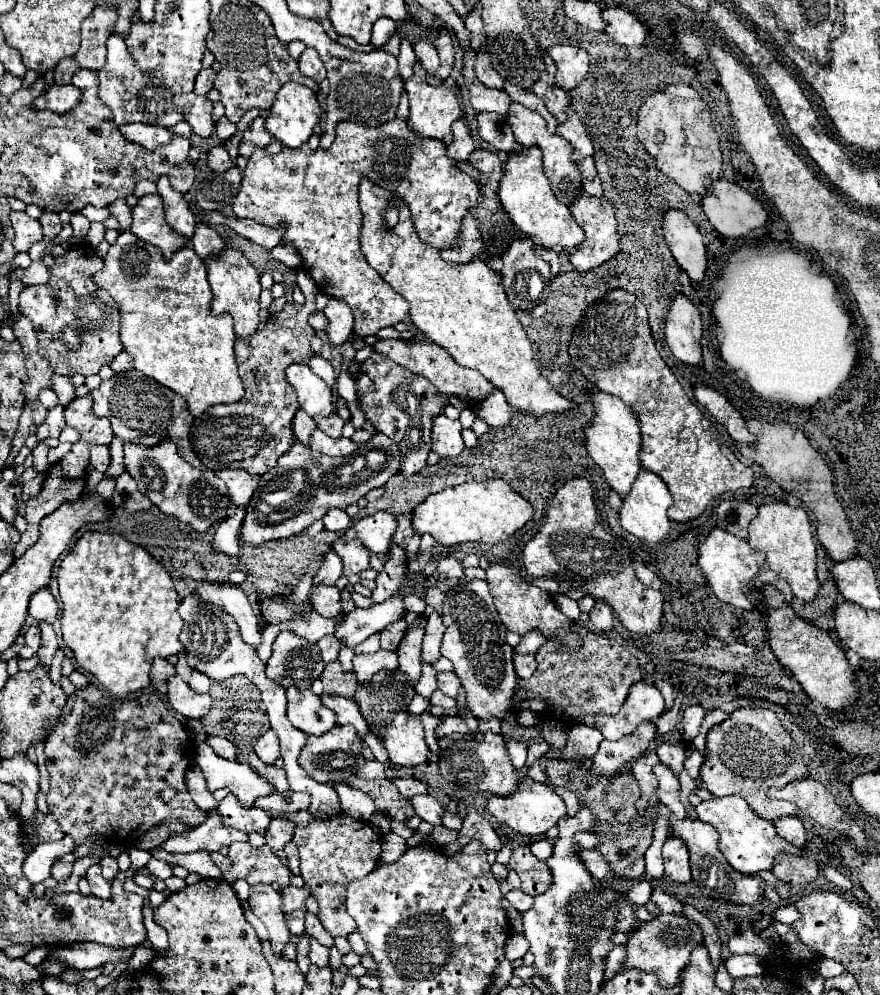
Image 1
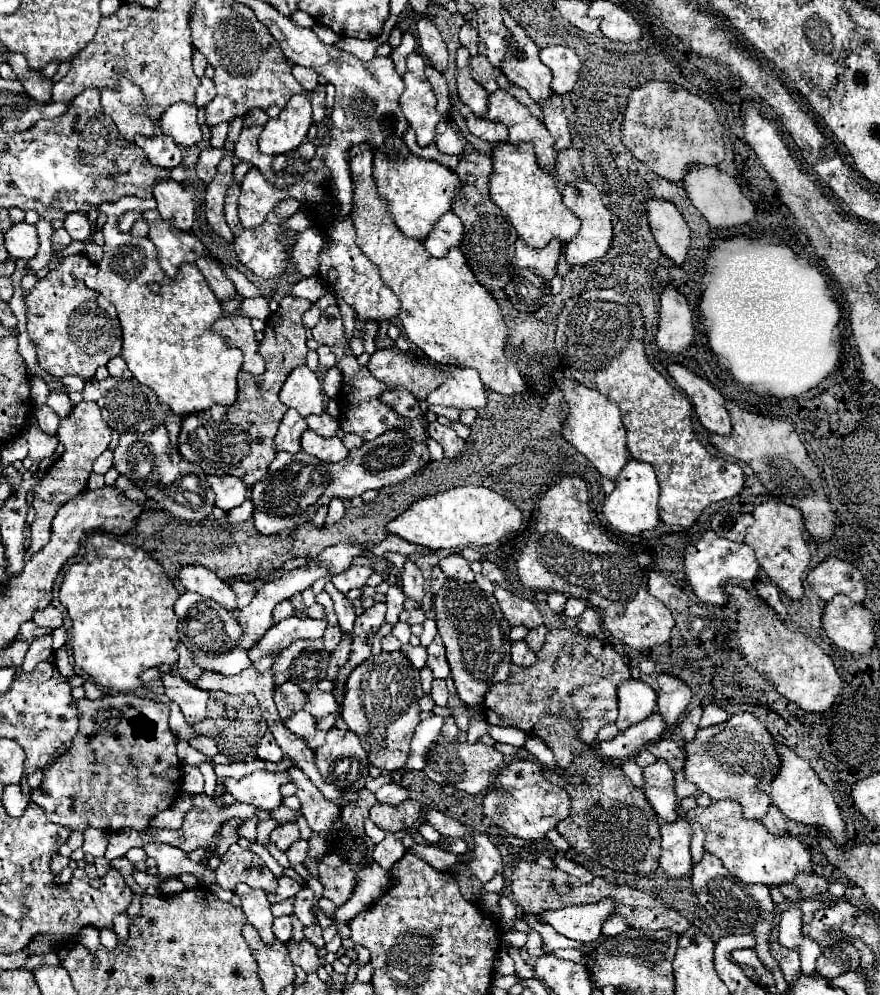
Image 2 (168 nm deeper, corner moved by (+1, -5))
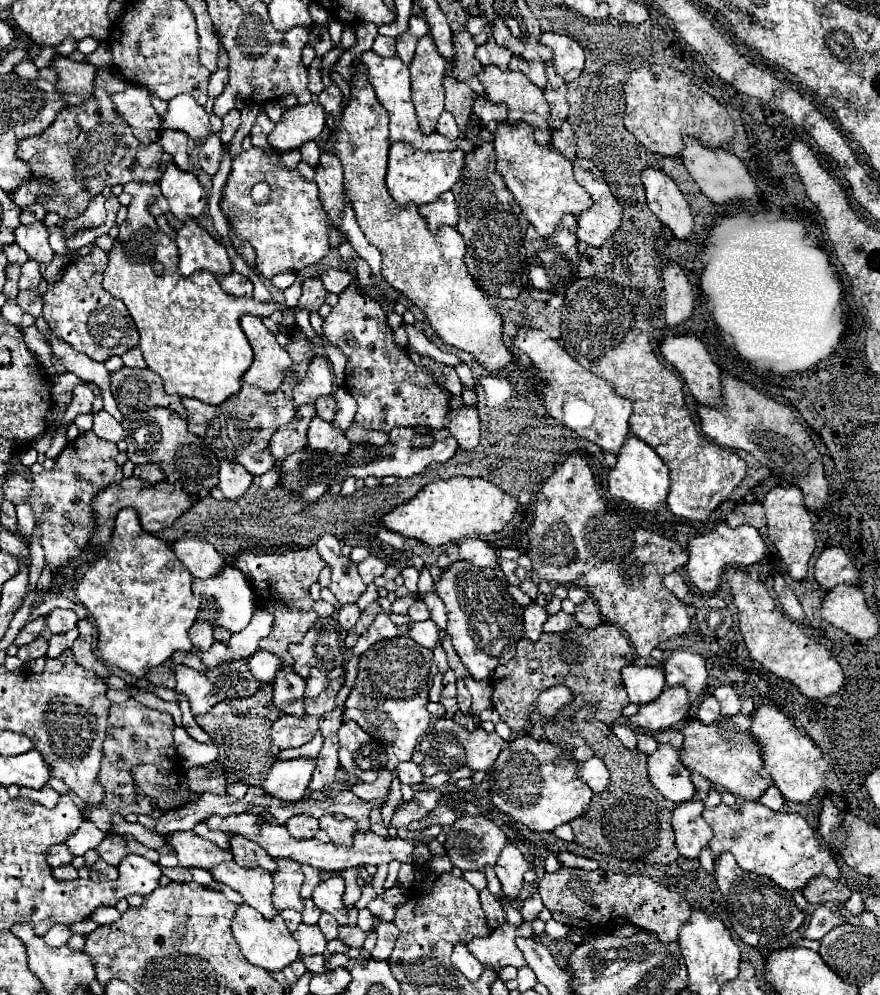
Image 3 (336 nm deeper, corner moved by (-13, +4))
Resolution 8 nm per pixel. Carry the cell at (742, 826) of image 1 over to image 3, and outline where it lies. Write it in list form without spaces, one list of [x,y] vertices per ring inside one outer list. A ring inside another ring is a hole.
[[[738,799],[734,807],[720,803],[714,809],[706,809],[702,815],[714,829],[714,839],[708,843],[714,859],[724,853],[732,853],[740,869],[766,875],[790,893],[802,891],[808,881],[818,875],[824,875],[832,881],[836,881],[840,875],[832,855],[820,845],[812,827],[798,813],[776,813],[758,801]]]

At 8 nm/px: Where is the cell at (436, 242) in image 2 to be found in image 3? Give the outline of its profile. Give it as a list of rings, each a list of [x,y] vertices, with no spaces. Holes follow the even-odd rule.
[[[450,191],[440,195],[436,203],[426,203],[424,207],[418,207],[420,215],[428,219],[428,225],[432,231],[436,231],[440,225],[452,225],[456,227],[458,223],[458,211],[456,211],[456,201]]]

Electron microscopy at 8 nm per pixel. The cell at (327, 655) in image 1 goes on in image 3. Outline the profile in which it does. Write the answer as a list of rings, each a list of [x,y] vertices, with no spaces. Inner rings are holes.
[[[356,603],[344,605],[344,607],[338,611],[338,615],[336,615],[338,623],[340,623],[344,629],[352,629],[352,627],[356,625],[358,617],[360,617],[360,609],[358,609],[358,605],[356,605]]]

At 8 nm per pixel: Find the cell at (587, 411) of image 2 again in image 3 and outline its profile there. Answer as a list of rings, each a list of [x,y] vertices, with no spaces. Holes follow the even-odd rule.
[[[522,327],[518,329],[518,333],[512,339],[514,347],[520,349],[524,355],[530,355],[530,359],[526,357],[526,369],[536,369],[538,371],[538,379],[542,381],[542,385],[546,385],[544,391],[544,405],[548,407],[548,415],[556,417],[556,421],[560,421],[562,425],[570,427],[572,431],[576,431],[580,437],[596,443],[602,451],[620,451],[624,439],[630,433],[630,425],[628,425],[628,417],[632,415],[632,403],[620,395],[616,395],[612,383],[604,381],[604,379],[596,379],[596,375],[584,367],[580,367],[580,363],[576,363],[572,359],[572,355],[560,345],[560,339],[552,339],[546,331],[542,329],[534,329],[534,327]]]

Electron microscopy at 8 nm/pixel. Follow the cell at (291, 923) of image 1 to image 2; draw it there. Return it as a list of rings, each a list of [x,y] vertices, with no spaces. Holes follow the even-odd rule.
[[[282,916],[282,918],[274,918],[274,926],[272,926],[276,938],[280,942],[288,942],[292,938],[292,920],[290,916]]]

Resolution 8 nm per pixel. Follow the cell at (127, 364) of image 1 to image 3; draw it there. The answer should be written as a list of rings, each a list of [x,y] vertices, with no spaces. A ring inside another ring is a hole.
[[[140,347],[128,349],[128,351],[122,355],[122,361],[124,361],[126,367],[146,367],[146,361],[144,361],[144,357],[142,357]]]

